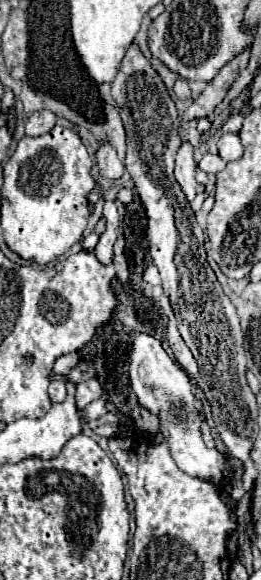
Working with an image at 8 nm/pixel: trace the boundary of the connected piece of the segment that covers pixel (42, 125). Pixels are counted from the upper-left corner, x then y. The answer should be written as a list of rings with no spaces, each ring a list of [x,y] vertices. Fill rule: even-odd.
[[[51,110],[33,112],[33,114],[27,118],[25,134],[27,134],[27,136],[41,136],[41,134],[47,134],[47,132],[55,126],[55,120],[57,120],[57,116],[55,116]]]

